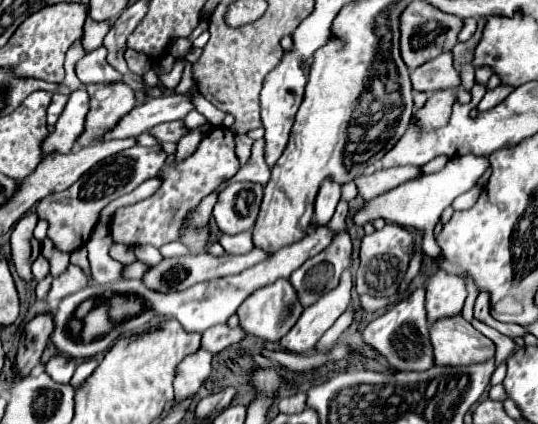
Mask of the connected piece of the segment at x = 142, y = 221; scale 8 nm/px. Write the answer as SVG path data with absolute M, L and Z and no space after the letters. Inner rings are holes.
M216 127L214 131L210 131L202 139L198 149L180 163L176 163L176 155L168 155L166 165L158 175L162 179L160 189L140 203L116 209L110 225L114 243L162 247L170 241L182 241L192 255L202 253L210 239L210 225L188 225L188 217L196 211L200 201L208 193L212 193L220 183L230 179L238 171L238 167L238 157L234 153L234 133L226 127Z

